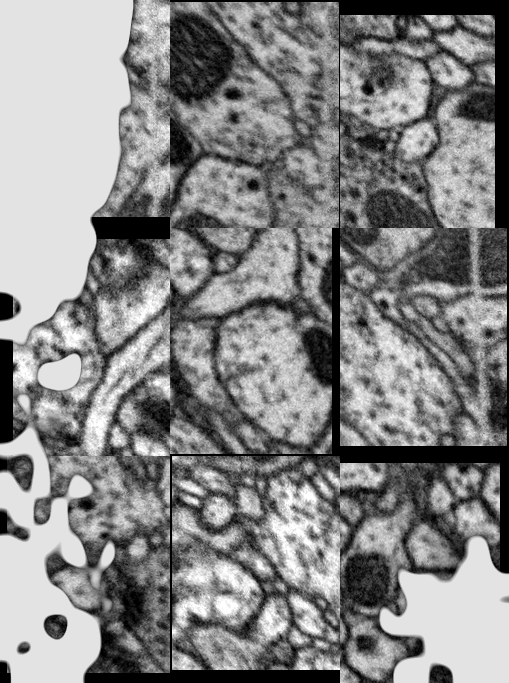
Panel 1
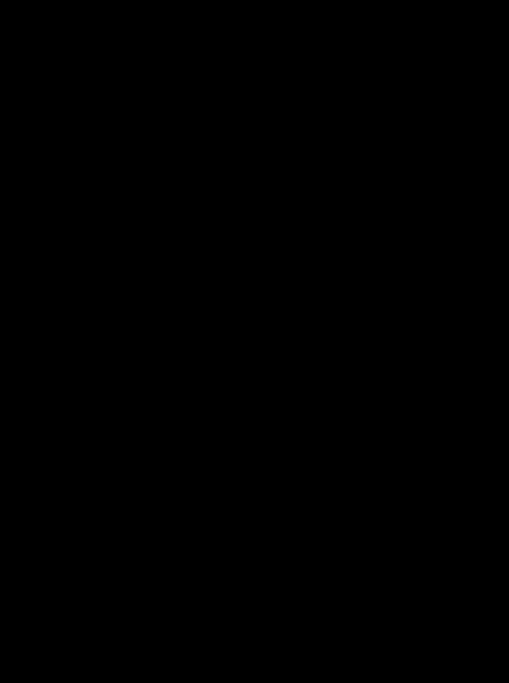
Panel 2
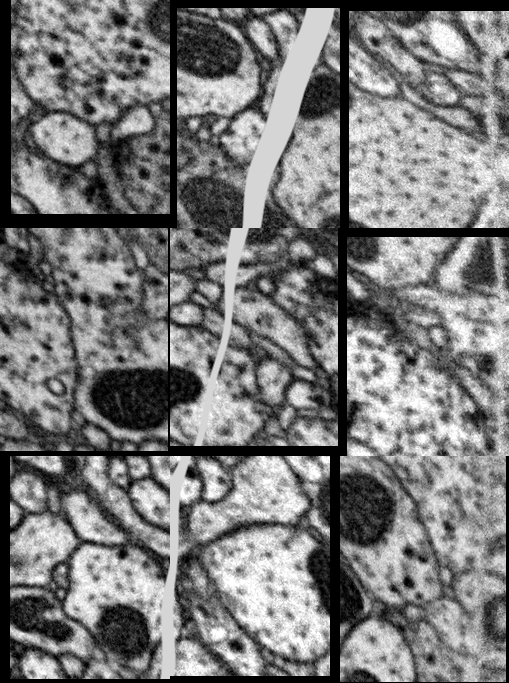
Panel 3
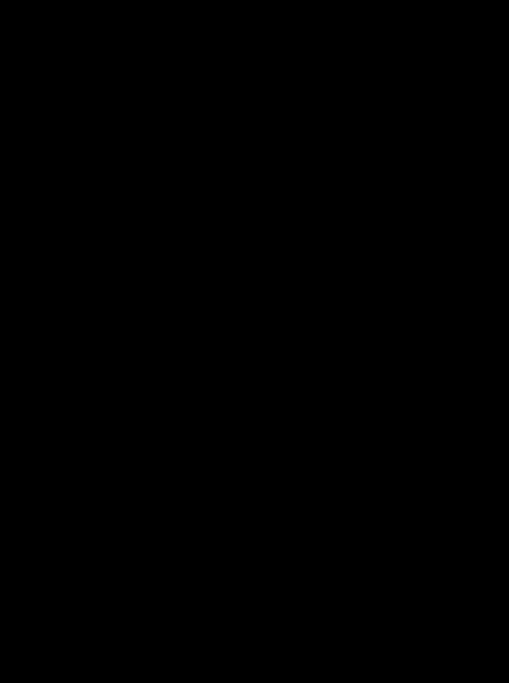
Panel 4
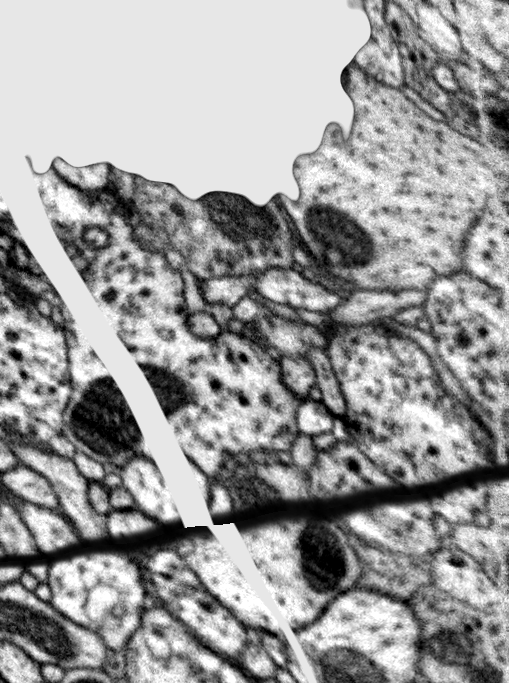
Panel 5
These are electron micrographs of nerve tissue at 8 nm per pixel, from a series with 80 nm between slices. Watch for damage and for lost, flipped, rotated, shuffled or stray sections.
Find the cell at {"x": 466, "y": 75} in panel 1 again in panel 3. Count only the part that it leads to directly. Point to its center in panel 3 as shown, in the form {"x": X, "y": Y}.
{"x": 261, "y": 35}

